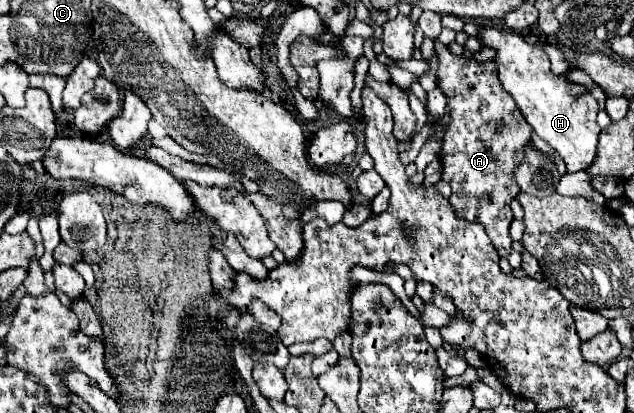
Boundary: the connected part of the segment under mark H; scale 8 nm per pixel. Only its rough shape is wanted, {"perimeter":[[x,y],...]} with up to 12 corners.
{"perimeter":[[480,28],[504,90],[578,172],[596,160],[598,102],[518,32]]}

